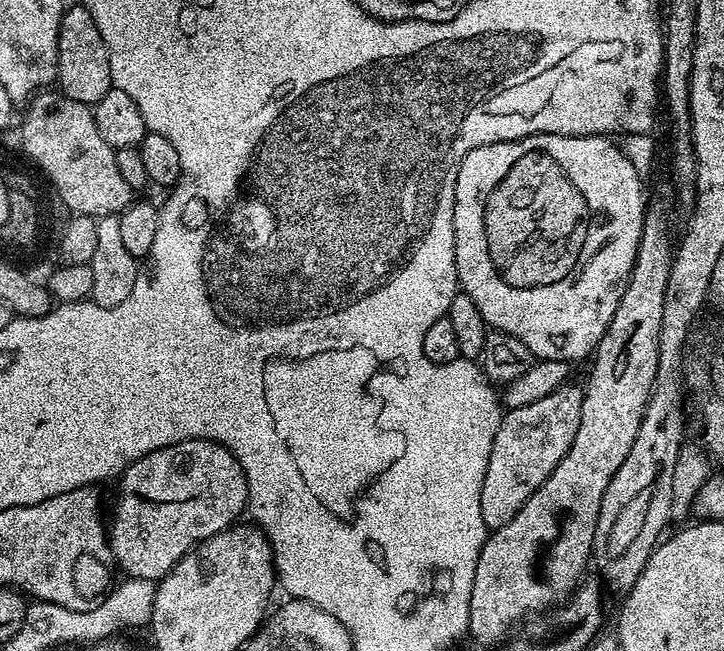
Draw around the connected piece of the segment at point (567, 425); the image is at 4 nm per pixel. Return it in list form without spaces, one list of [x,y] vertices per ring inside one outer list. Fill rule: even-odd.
[[[565,382],[554,394],[538,398],[530,406],[507,409],[501,415],[494,446],[490,446],[490,462],[486,462],[486,478],[482,478],[482,522],[489,530],[506,526],[526,506],[526,498],[554,474],[554,466],[566,458],[574,434],[578,434],[583,397],[584,389],[579,383]]]

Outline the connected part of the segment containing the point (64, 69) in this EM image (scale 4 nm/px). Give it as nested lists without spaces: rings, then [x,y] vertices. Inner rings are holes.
[[[76,2],[76,5],[65,7],[64,17],[60,19],[58,30],[58,74],[56,75],[59,91],[66,98],[74,102],[82,102],[89,106],[95,106],[99,100],[106,98],[106,94],[112,87],[110,78],[110,54],[106,50],[106,42],[102,34],[98,34],[98,26],[94,18],[90,18],[90,10],[86,10],[83,3]]]

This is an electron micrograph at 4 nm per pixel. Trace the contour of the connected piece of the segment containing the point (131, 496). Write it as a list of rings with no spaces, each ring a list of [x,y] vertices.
[[[187,440],[186,442],[171,444],[162,450],[154,450],[150,454],[138,458],[138,462],[128,465],[128,469],[120,473],[118,483],[120,483],[120,497],[117,498],[116,505],[112,508],[112,516],[110,512],[112,559],[118,565],[119,571],[120,568],[124,571],[123,575],[125,577],[134,579],[150,579],[159,582],[166,574],[170,574],[170,570],[174,570],[174,566],[178,561],[196,545],[210,539],[214,534],[225,532],[226,529],[233,527],[243,517],[240,515],[245,515],[248,507],[248,483],[238,458],[234,458],[234,454],[225,444],[215,444],[213,440]]]

